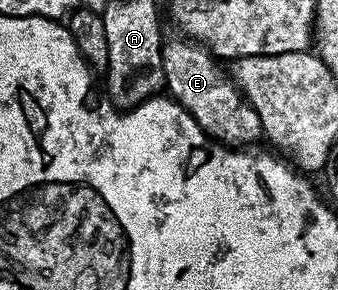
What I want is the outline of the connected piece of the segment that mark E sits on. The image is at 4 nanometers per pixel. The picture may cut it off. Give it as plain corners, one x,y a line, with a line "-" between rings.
186,38
178,39
168,39
163,46
166,91
170,99
178,102
197,122
197,126
201,126
207,136
220,144
254,145
251,143
263,136
261,118
257,118
257,110
253,110
251,103
243,97
234,79
225,71
224,65
203,45

